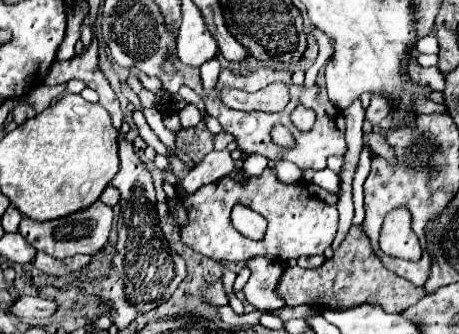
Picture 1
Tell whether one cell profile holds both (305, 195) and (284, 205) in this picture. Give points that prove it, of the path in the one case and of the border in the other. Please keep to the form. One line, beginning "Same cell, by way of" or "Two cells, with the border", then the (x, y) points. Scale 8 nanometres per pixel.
Same cell, by way of (290, 192)

